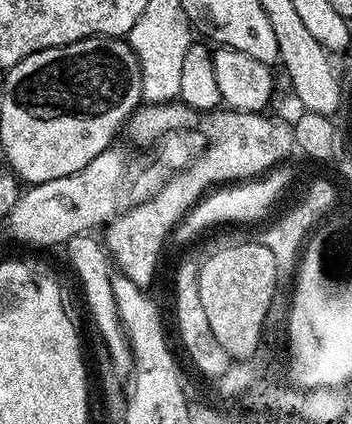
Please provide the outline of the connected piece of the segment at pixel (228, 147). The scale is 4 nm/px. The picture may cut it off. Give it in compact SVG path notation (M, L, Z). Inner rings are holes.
M228 109L210 114L209 148L205 152L202 150L199 157L193 159L184 171L173 173L157 195L145 203L130 206L124 214L107 224L103 231L103 246L111 256L116 270L124 278L130 279L137 286L148 286L147 277L151 277L151 271L159 271L165 239L167 243L174 227L200 199L222 185L258 179L272 167L282 166L288 160L285 158L294 154L293 123L267 116L255 111Z

